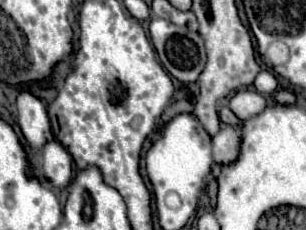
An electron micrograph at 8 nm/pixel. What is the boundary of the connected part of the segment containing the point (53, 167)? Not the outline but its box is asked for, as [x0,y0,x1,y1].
[43,141,73,189]

